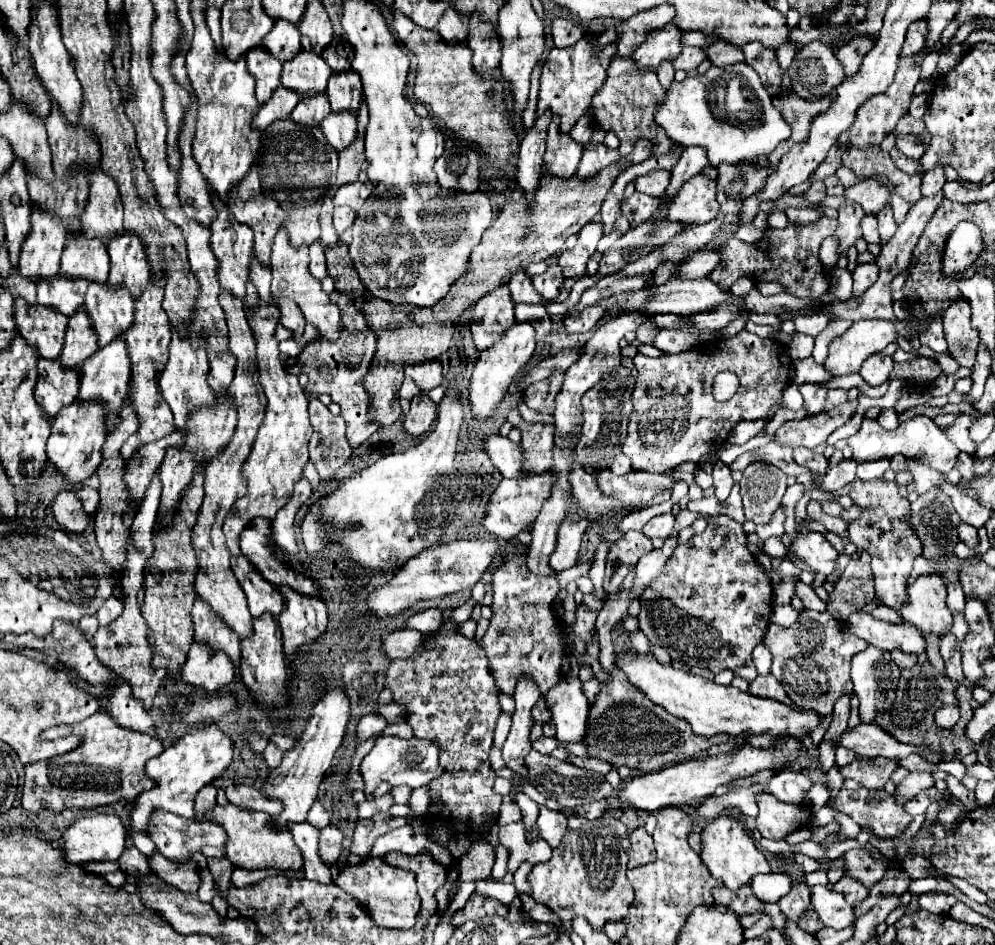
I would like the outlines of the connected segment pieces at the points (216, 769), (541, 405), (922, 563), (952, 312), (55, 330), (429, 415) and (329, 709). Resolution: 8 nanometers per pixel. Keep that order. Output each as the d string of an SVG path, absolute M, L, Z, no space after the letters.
M208 726L204 730L192 730L184 738L180 738L176 744L166 748L160 756L150 758L146 762L146 776L156 782L154 788L142 792L134 800L134 808L130 814L130 832L128 836L132 838L136 832L148 834L148 822L152 812L156 810L166 810L178 816L194 816L194 796L196 792L204 786L216 780L232 762L232 740L224 736L222 730L216 726Z
M554 372L546 380L534 382L524 390L524 402L532 410L554 412L554 398L560 392L560 382L564 380L564 372Z
M918 556L918 560L914 562L914 568L912 568L912 572L910 572L910 576L908 576L906 584L910 586L910 582L912 582L912 580L916 580L920 574L928 574L928 572L934 572L934 570L936 570L936 568L930 564L930 560L926 560L926 558Z
M952 304L944 316L944 336L948 342L950 356L960 366L974 366L976 360L976 348L978 348L978 334L970 326L970 306L964 304Z
M22 298L14 302L14 318L18 334L36 348L38 358L56 360L64 346L68 318L44 310L44 306L28 306Z
M424 392L412 400L410 412L404 416L404 430L412 436L422 436L436 418L436 404Z
M340 688L326 692L324 698L314 706L314 710L308 718L308 724L302 732L300 744L294 746L292 750L288 750L284 754L282 764L276 770L272 770L270 776L266 778L264 788L262 788L264 796L270 800L278 800L284 806L284 810L272 818L272 824L278 830L288 830L288 822L304 822L306 820L308 810L316 802L320 780L324 778L326 770L330 768L330 762L342 742L348 718L350 718L350 702L348 702L346 694Z

